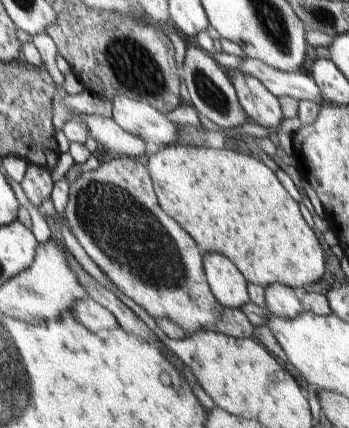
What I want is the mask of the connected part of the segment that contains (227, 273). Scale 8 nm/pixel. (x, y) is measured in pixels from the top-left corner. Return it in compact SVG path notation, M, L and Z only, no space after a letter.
M202 252L203 267L216 300L228 308L238 308L249 301L244 277L234 268L226 255Z

